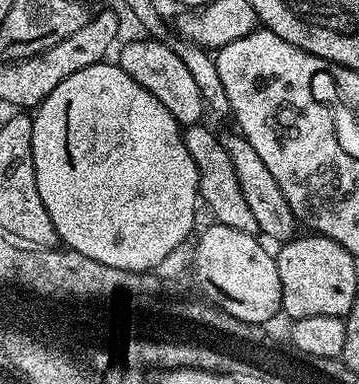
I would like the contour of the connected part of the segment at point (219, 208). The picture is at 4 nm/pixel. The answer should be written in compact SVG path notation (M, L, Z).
M204 123L191 124L184 129L185 145L195 158L195 166L199 174L199 200L202 205L209 207L212 219L223 226L231 226L231 230L243 230L243 234L257 236L259 226L255 223L255 217L251 209L247 207L247 201L243 199L243 190L239 186L239 178L235 178L235 166L231 164L231 158L227 156L227 150L223 150L221 136L213 133L211 129L204 128Z

